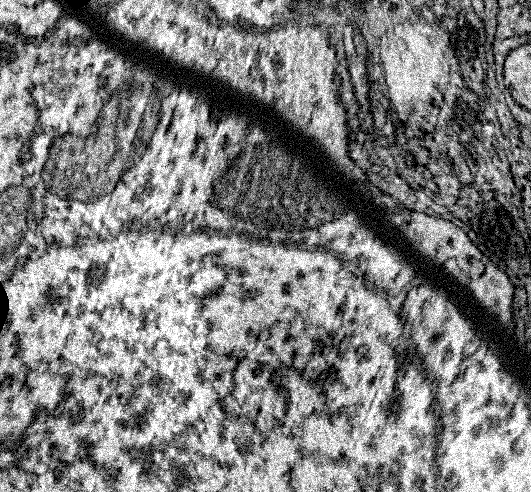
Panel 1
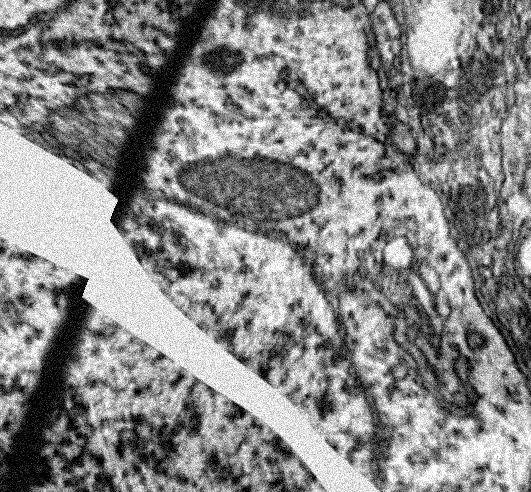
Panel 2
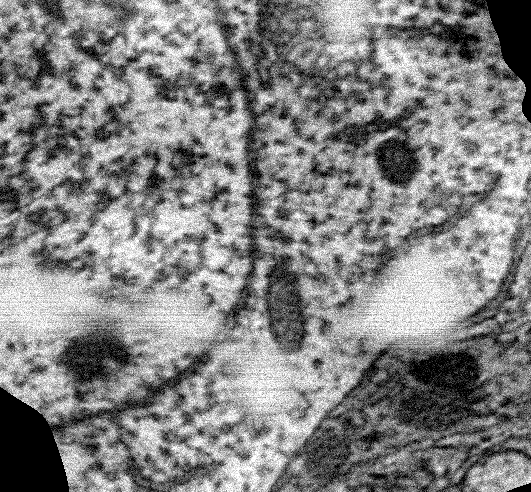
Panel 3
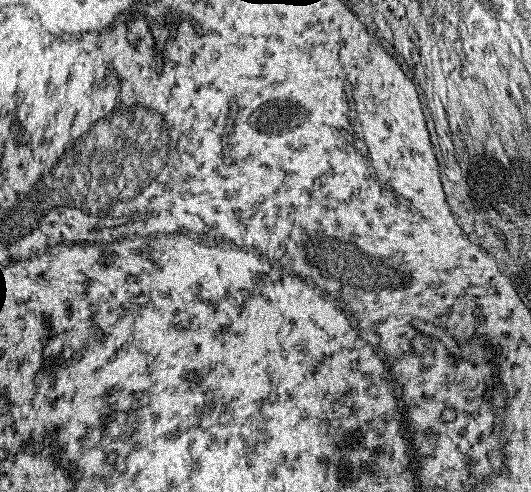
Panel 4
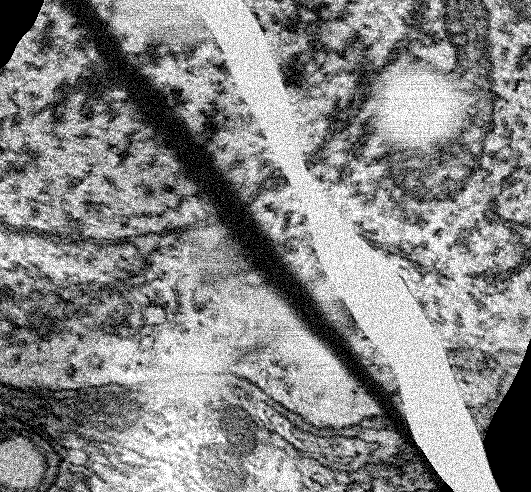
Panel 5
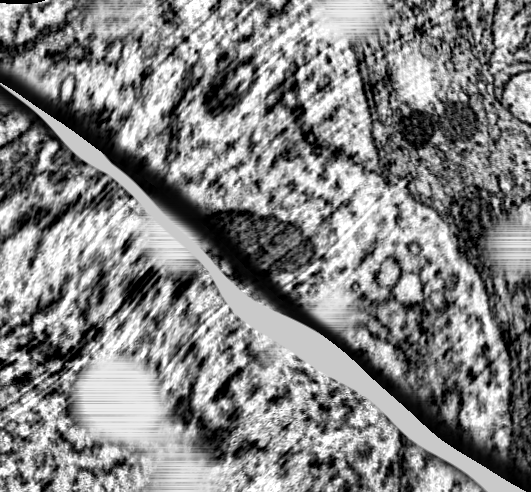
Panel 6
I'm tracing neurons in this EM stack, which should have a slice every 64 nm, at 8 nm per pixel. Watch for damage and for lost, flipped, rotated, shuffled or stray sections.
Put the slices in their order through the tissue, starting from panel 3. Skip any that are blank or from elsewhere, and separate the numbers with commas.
3, 4, 5, 6, 2, 1

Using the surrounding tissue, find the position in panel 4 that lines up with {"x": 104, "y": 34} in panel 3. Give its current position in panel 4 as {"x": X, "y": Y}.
{"x": 55, "y": 351}

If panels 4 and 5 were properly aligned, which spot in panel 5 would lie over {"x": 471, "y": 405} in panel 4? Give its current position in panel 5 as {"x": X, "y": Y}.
{"x": 37, "y": 294}

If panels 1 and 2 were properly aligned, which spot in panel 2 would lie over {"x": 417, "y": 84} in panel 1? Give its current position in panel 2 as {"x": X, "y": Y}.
{"x": 438, "y": 51}

